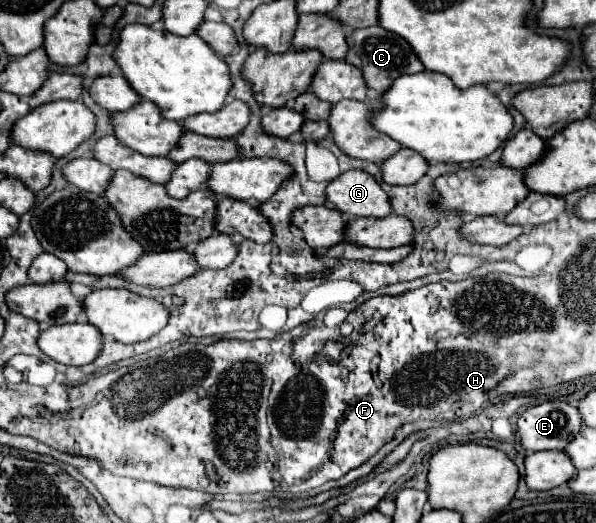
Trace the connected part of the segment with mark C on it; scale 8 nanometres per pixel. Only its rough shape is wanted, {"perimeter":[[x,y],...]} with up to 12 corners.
{"perimeter":[[381,26],[349,32],[347,62],[379,96],[425,70],[405,38]]}

